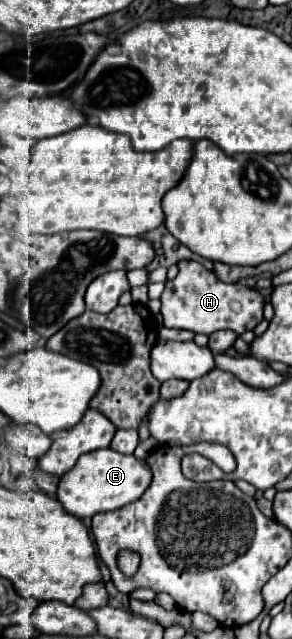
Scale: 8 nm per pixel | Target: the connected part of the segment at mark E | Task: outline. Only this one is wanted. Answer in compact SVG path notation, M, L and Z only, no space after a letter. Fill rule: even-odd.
M102 449L82 455L80 461L66 475L60 477L56 495L68 513L80 519L94 517L96 513L114 511L136 501L150 485L150 479L152 473L144 461L138 461L134 455L122 455L114 453L112 449Z

